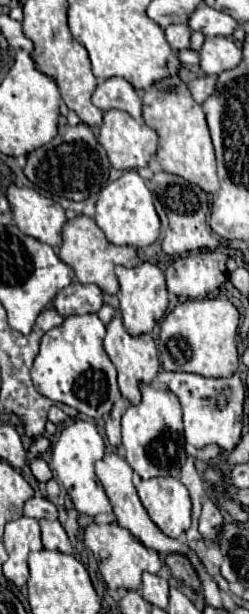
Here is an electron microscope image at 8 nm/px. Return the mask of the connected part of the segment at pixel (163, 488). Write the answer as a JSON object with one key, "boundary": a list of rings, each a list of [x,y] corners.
{"boundary":[[[160,477],[140,481],[136,491],[150,519],[164,535],[178,539],[190,527],[192,503],[188,489],[178,479]]]}

